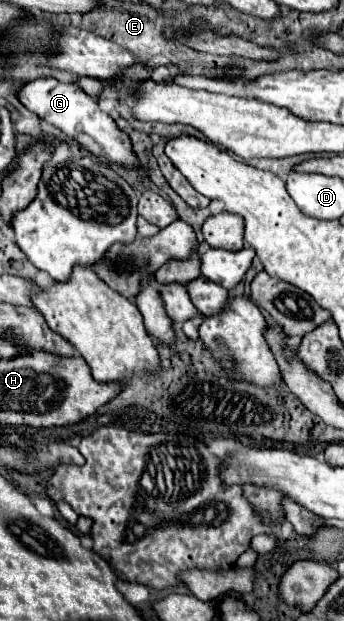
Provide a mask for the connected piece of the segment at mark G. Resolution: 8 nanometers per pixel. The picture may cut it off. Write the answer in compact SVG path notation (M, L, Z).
M58 72L56 76L44 76L44 78L26 82L16 90L16 96L30 112L38 114L48 124L52 124L52 126L60 128L62 132L66 132L68 136L72 136L80 146L88 148L98 158L108 160L108 162L118 162L118 164L124 164L130 168L138 162L132 152L130 138L116 128L114 120L106 112L102 112L98 108L98 102L94 98L86 96L84 90L78 84L74 84L74 80L68 74Z

